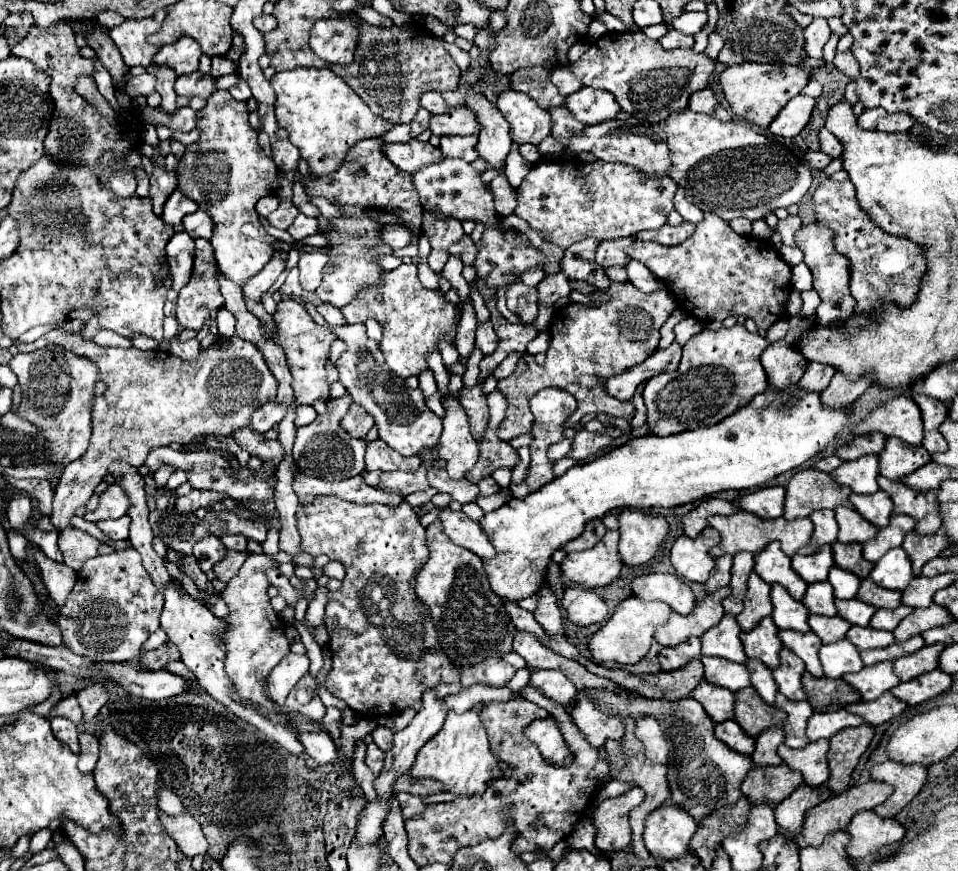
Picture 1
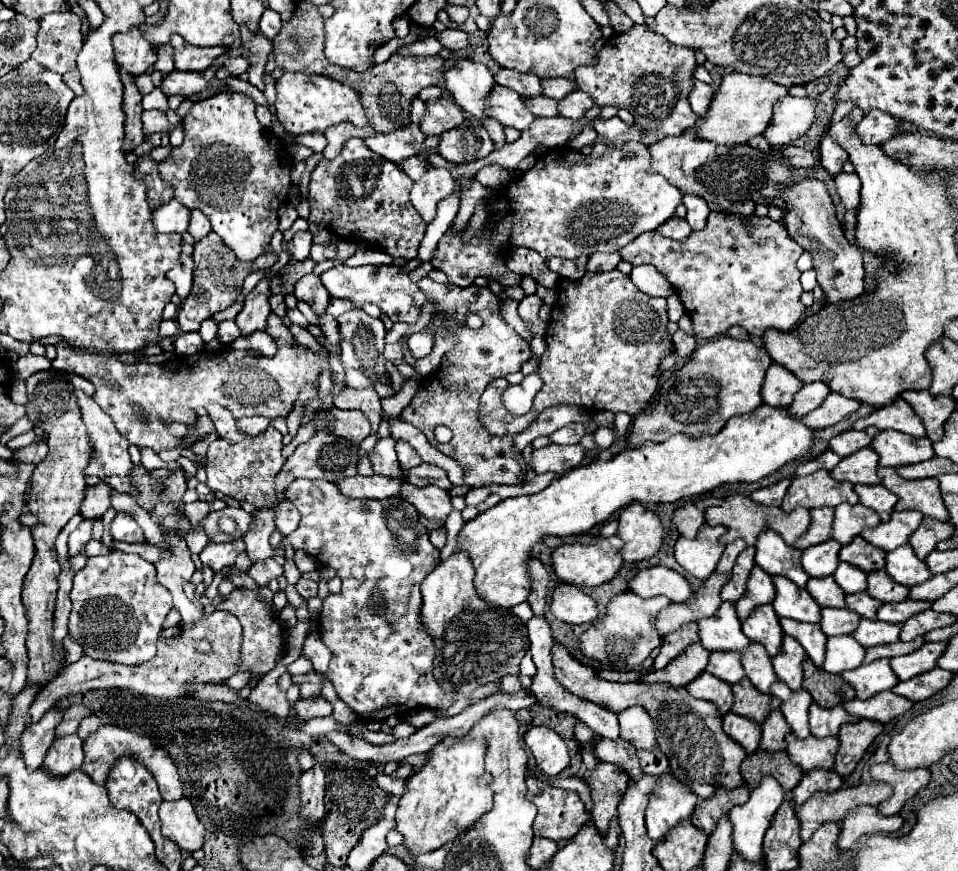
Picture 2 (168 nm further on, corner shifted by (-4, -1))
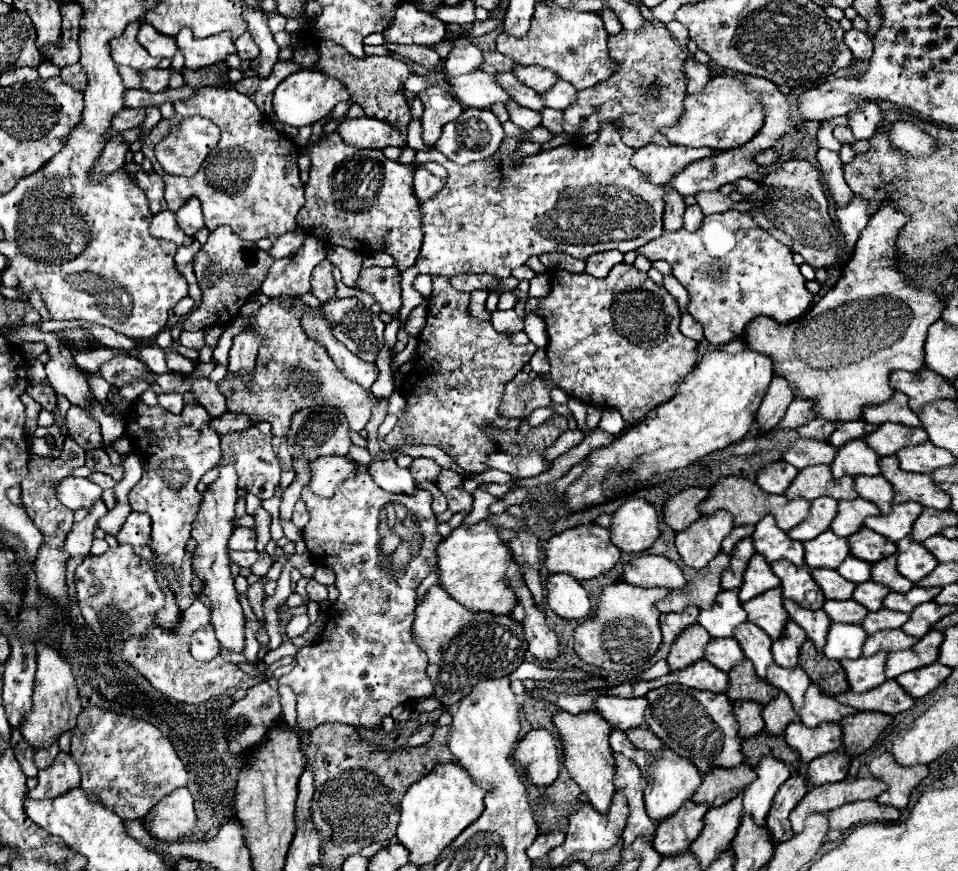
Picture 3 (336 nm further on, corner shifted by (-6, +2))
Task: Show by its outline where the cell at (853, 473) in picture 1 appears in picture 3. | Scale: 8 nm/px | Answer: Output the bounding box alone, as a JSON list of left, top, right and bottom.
[830,439,878,475]

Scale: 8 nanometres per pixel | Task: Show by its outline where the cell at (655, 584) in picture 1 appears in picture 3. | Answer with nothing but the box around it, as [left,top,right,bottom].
[624,555,686,589]

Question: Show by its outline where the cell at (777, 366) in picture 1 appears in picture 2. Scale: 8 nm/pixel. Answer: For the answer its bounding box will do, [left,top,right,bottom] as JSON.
[762,362,804,408]

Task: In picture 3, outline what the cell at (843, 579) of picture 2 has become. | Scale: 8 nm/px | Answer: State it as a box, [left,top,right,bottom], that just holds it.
[838,555,870,583]

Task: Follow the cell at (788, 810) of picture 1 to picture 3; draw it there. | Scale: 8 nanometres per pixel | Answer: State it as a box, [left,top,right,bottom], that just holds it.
[808,751,850,785]

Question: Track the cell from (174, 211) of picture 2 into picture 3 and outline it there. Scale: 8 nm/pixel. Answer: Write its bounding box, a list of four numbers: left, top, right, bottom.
[150,211,194,245]

